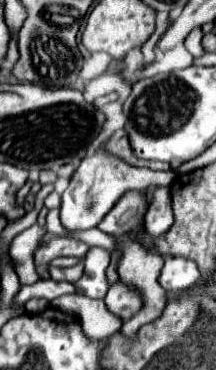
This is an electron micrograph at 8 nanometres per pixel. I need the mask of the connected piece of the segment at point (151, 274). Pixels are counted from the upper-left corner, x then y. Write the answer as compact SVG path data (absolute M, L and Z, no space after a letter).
M129 239L121 241L119 247L121 247L121 251L123 251L123 257L121 257L121 261L119 261L117 273L119 273L119 277L121 277L127 285L133 285L133 287L143 295L143 299L145 299L141 311L139 311L137 315L133 315L129 321L125 321L123 327L121 327L121 335L123 335L127 341L135 341L139 327L145 325L145 323L149 323L149 321L155 321L155 319L163 313L163 309L165 309L165 295L167 295L167 293L165 293L165 289L161 289L161 285L157 283L157 277L159 277L161 267L163 267L163 257L161 257L159 253L155 253L155 251L147 251L143 245L139 245L137 241L129 241Z

